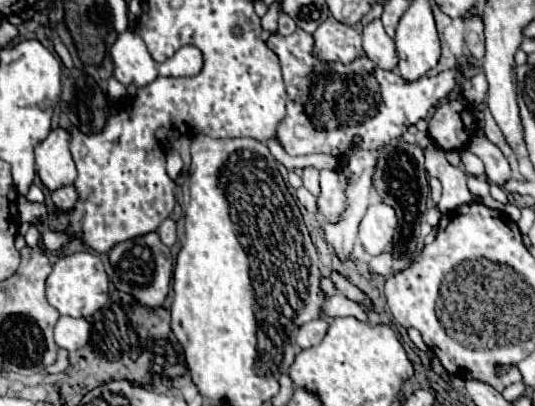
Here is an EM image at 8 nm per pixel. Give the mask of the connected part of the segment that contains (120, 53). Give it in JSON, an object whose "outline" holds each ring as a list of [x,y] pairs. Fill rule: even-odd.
{"outline":[[[122,32],[110,48],[110,60],[114,66],[114,76],[124,86],[134,84],[142,88],[158,78],[158,64],[150,56],[144,40],[132,32]]]}

